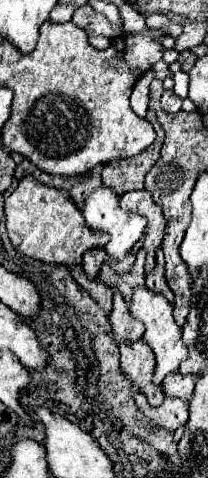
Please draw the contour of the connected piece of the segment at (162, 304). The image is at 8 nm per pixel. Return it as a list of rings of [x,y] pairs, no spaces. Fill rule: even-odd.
[[[135,289],[133,299],[129,303],[129,313],[131,313],[131,317],[139,319],[145,325],[143,341],[151,347],[151,351],[155,353],[155,361],[157,361],[153,383],[161,385],[161,381],[167,375],[177,373],[183,359],[187,359],[187,349],[185,349],[185,345],[181,341],[181,327],[173,319],[173,307],[163,295],[153,295],[149,289]]]

